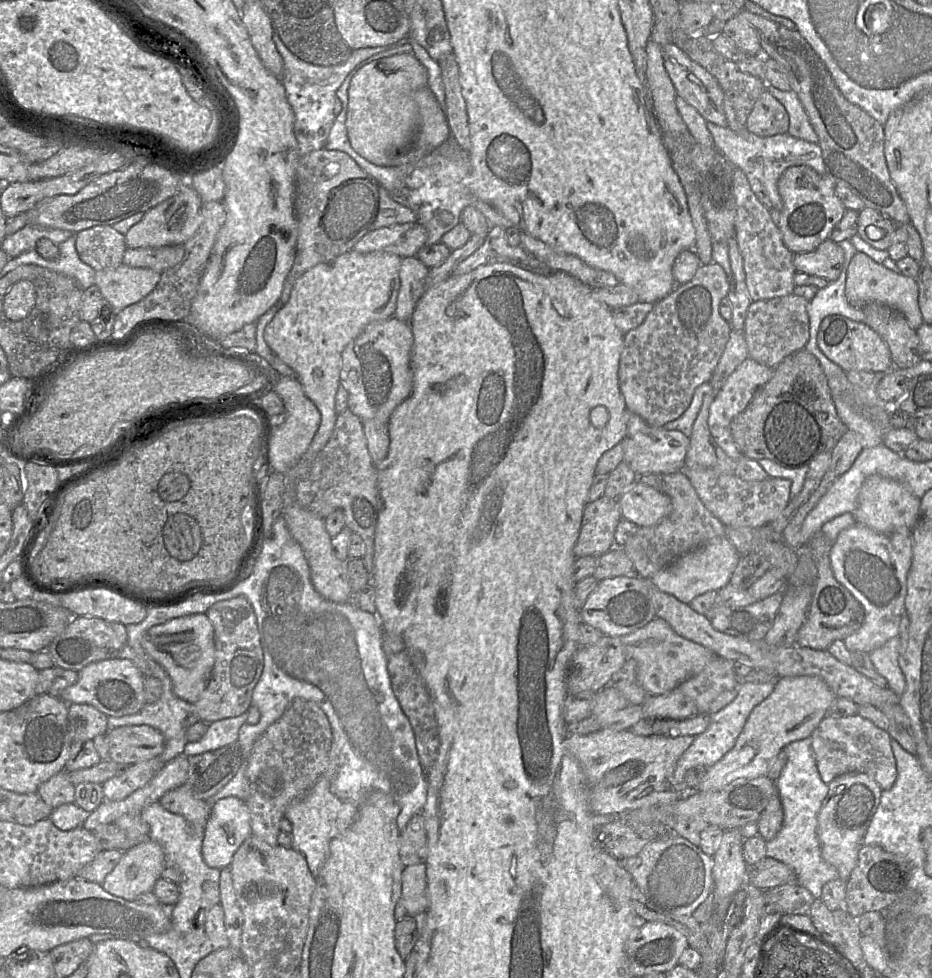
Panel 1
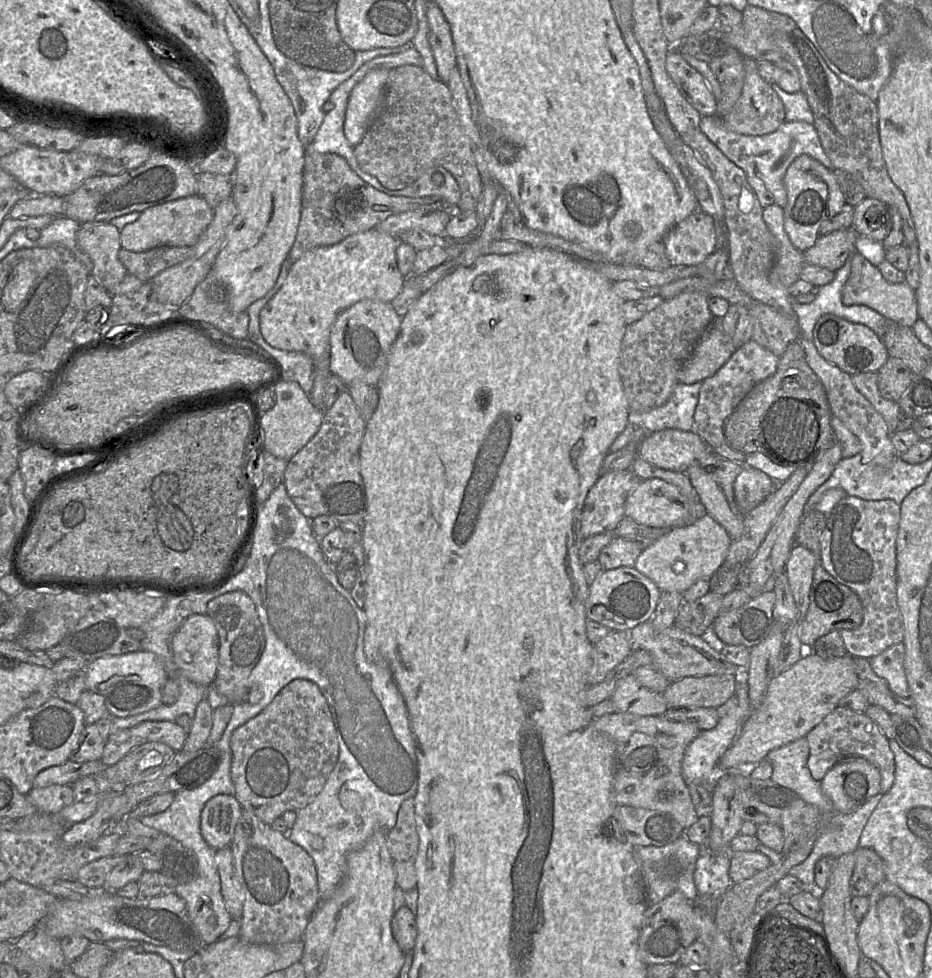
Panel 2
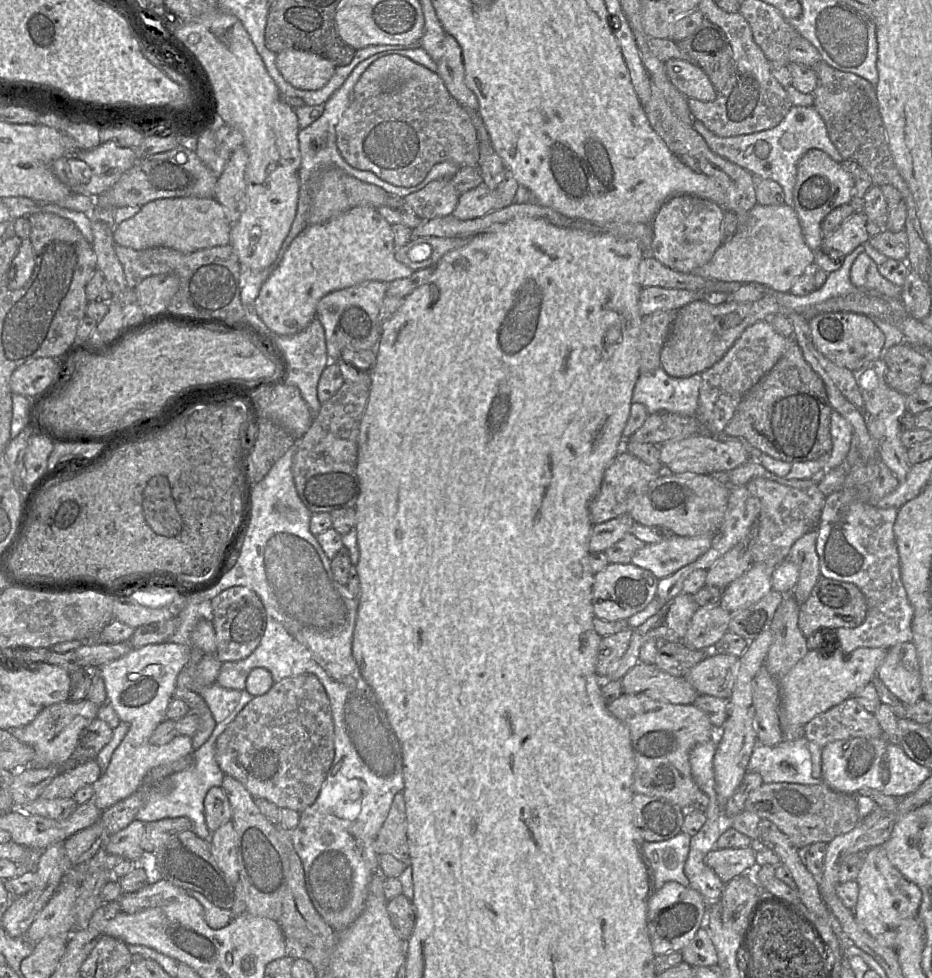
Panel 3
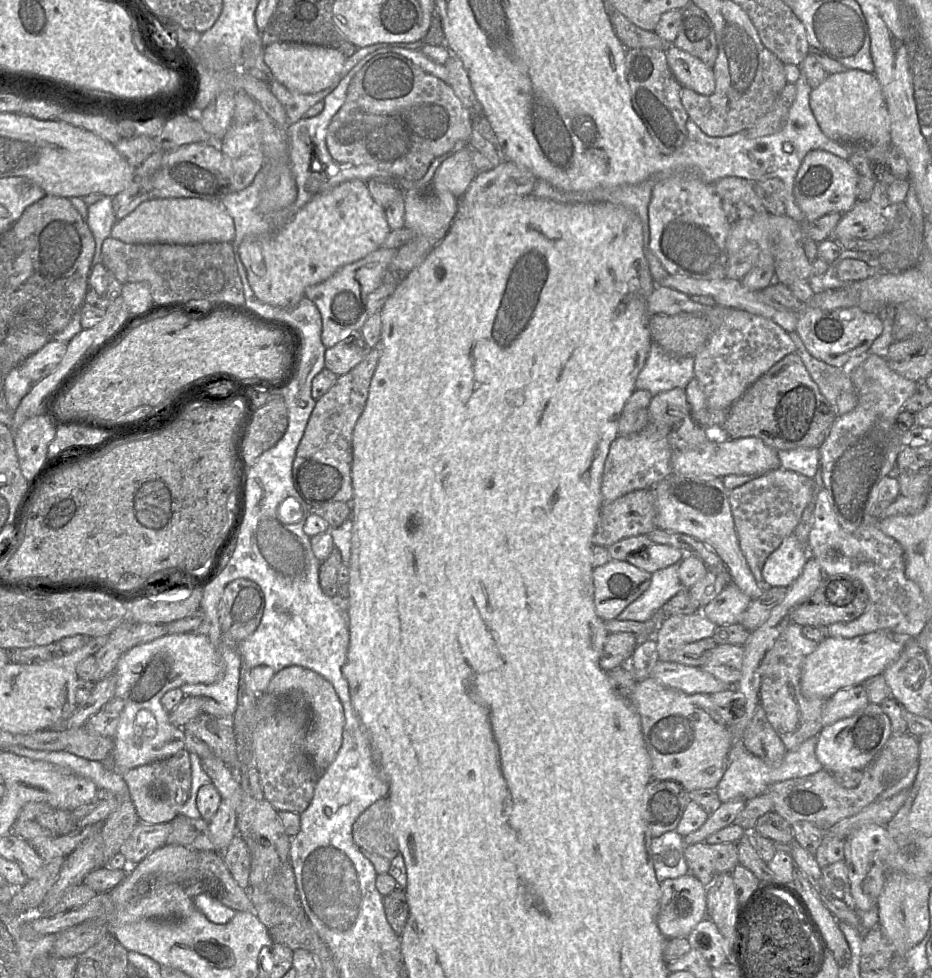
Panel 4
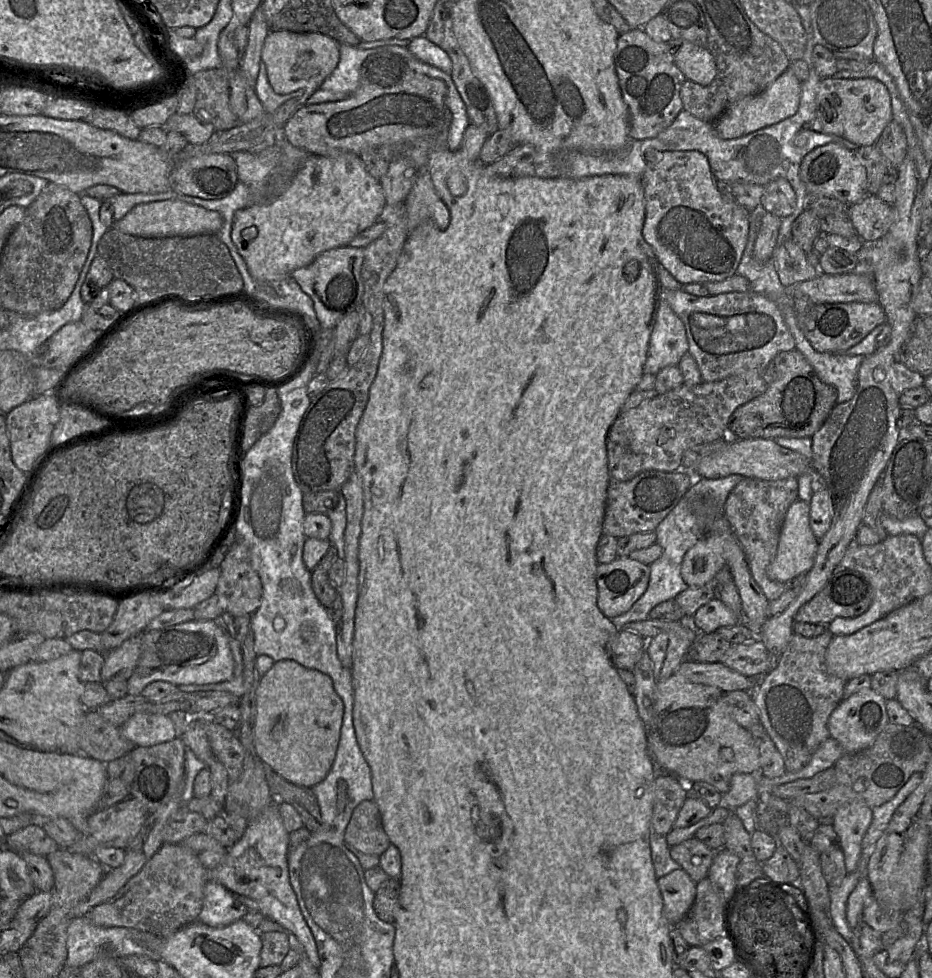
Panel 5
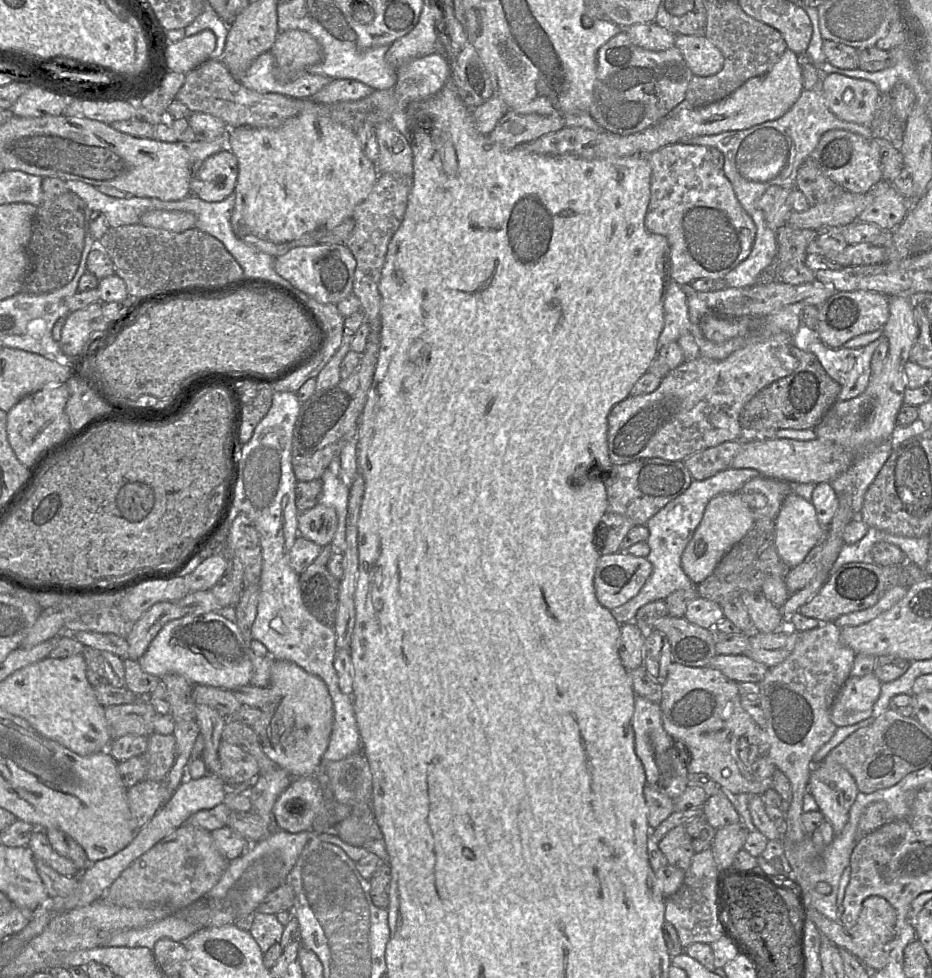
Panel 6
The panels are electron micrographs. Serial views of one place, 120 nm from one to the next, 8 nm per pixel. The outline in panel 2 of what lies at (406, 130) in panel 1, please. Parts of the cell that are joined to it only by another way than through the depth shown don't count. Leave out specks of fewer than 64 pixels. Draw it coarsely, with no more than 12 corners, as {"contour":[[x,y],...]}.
{"contour":[[390,70],[369,71],[350,93],[344,134],[362,141],[381,110]]}

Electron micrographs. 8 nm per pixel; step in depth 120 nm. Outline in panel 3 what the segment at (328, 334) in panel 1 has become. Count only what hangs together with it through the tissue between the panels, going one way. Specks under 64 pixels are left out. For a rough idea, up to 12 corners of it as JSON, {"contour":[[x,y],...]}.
{"contour":[[370,206],[306,226],[256,314],[297,334],[325,295],[414,271]]}

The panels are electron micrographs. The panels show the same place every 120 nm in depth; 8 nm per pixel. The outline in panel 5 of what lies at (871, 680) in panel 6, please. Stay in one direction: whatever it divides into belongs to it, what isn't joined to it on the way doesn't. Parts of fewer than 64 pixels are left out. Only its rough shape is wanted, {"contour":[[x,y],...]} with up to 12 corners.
{"contour":[[869,688],[843,699],[827,726],[844,754],[869,748],[888,725]]}

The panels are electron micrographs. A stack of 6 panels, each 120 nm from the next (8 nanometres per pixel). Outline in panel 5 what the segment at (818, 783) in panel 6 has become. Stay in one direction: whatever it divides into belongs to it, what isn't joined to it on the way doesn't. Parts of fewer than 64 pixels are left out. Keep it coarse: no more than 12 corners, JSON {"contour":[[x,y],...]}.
{"contour":[[864,800],[832,817],[847,873],[853,873],[872,822]]}

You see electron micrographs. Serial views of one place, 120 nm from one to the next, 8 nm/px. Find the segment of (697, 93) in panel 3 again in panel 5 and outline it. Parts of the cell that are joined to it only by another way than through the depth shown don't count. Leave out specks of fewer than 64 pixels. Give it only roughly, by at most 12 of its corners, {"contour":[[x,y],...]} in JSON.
{"contour":[[683,39],[668,43],[686,80],[710,85],[716,62],[707,47]]}

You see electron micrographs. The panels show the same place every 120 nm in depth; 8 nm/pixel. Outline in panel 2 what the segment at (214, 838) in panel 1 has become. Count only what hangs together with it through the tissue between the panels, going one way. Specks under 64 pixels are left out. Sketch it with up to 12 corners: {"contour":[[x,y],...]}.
{"contour":[[219,794],[201,812],[215,851],[231,845],[242,807]]}

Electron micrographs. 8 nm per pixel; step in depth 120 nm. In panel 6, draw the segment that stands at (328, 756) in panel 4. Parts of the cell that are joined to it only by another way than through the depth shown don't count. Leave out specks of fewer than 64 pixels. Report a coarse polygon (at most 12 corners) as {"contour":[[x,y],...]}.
{"contour":[[275,660],[253,726],[293,777],[317,776],[332,733],[325,682]]}

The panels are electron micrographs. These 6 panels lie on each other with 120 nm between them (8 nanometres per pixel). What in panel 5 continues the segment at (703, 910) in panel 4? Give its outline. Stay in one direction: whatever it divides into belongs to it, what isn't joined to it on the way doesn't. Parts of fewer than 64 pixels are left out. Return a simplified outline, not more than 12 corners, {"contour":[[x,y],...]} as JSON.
{"contour":[[683,869],[658,879],[671,927],[691,908],[696,883]]}

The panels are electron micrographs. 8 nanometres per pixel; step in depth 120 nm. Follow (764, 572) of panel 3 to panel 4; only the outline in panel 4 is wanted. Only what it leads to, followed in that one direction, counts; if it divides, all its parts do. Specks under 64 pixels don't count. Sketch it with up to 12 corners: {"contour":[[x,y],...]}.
{"contour":[[730,583],[701,612],[717,626],[739,624],[752,602]]}

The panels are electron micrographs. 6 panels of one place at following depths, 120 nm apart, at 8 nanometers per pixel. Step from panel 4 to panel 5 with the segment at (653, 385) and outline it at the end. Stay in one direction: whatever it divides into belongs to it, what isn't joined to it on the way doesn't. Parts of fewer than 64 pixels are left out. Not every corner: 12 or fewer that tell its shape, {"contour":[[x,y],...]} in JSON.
{"contour":[[661,295],[644,374],[679,365],[689,351],[682,320]]}

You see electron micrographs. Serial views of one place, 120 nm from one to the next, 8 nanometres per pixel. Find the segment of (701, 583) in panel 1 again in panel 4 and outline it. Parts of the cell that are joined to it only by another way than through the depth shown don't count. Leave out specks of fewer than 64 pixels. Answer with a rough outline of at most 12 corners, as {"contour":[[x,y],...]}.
{"contour":[[653,543],[625,561],[652,574],[682,561],[679,548]]}

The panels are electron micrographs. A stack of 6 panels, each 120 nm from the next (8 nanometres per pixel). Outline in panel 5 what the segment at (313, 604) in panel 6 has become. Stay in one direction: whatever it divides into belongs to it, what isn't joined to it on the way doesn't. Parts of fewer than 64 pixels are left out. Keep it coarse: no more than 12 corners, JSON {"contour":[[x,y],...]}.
{"contour":[[330,546],[311,571],[315,596],[327,610],[333,608],[337,589],[329,570],[338,559]]}

